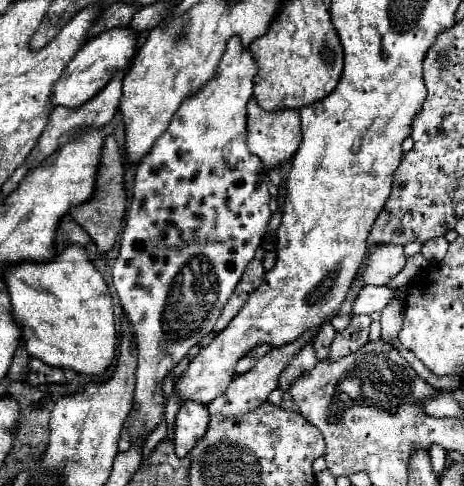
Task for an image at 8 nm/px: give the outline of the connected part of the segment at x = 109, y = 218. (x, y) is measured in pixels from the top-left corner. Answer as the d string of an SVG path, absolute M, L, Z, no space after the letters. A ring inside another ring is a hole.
M113 136L107 138L103 146L103 158L99 164L99 174L97 174L97 192L95 196L81 204L71 208L71 218L81 224L89 236L93 238L99 254L107 254L113 244L117 242L117 234L123 228L123 218L125 218L125 208L127 208L127 196L125 196L125 166L123 166L123 156L117 148L117 142Z

